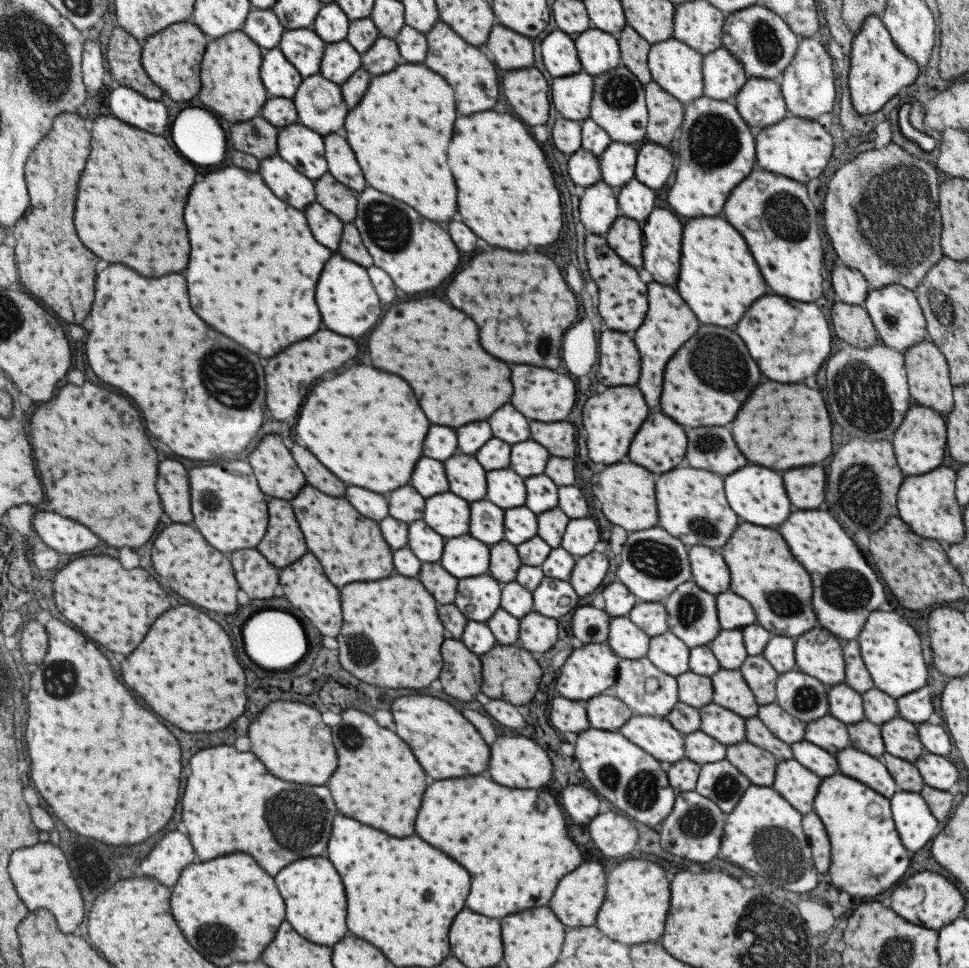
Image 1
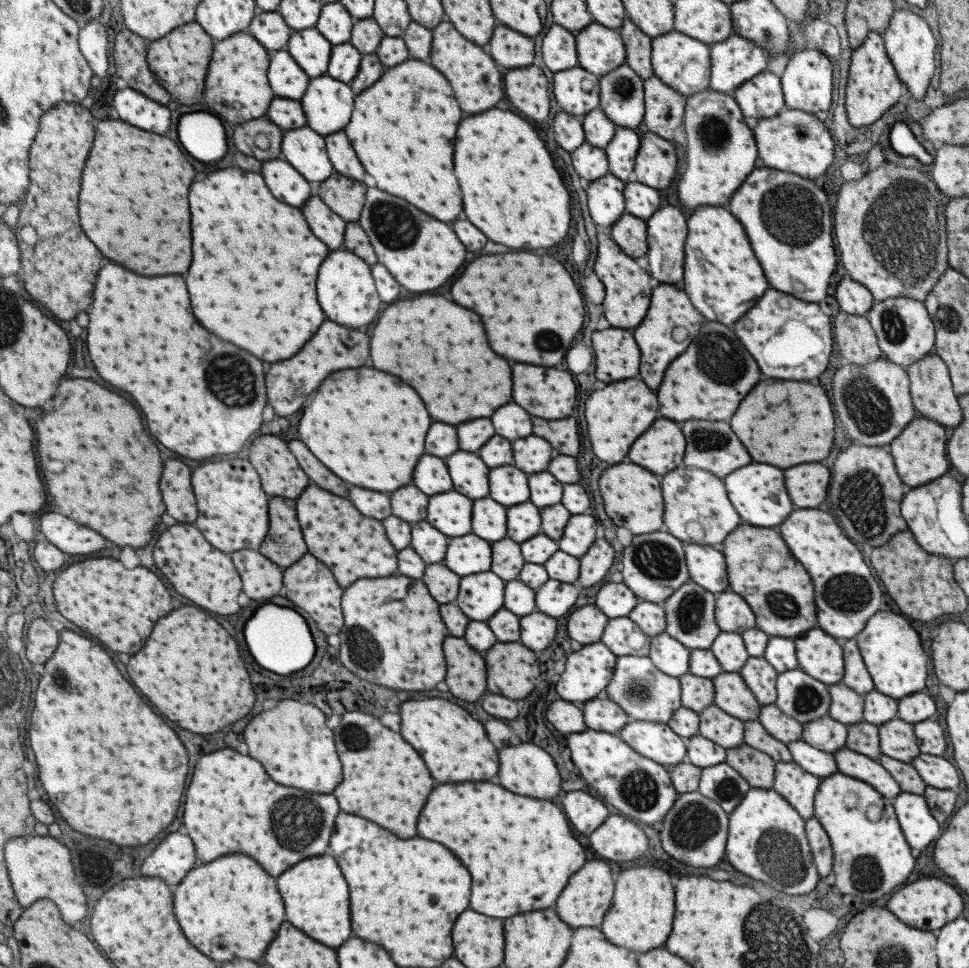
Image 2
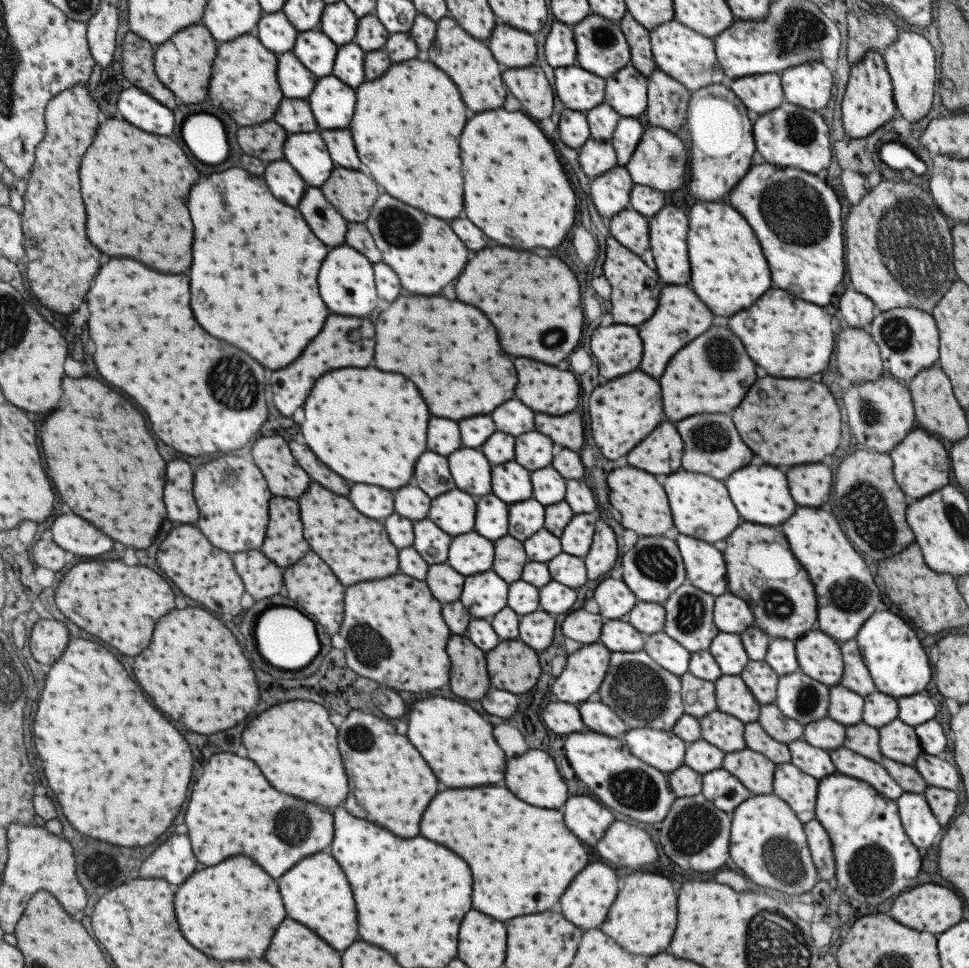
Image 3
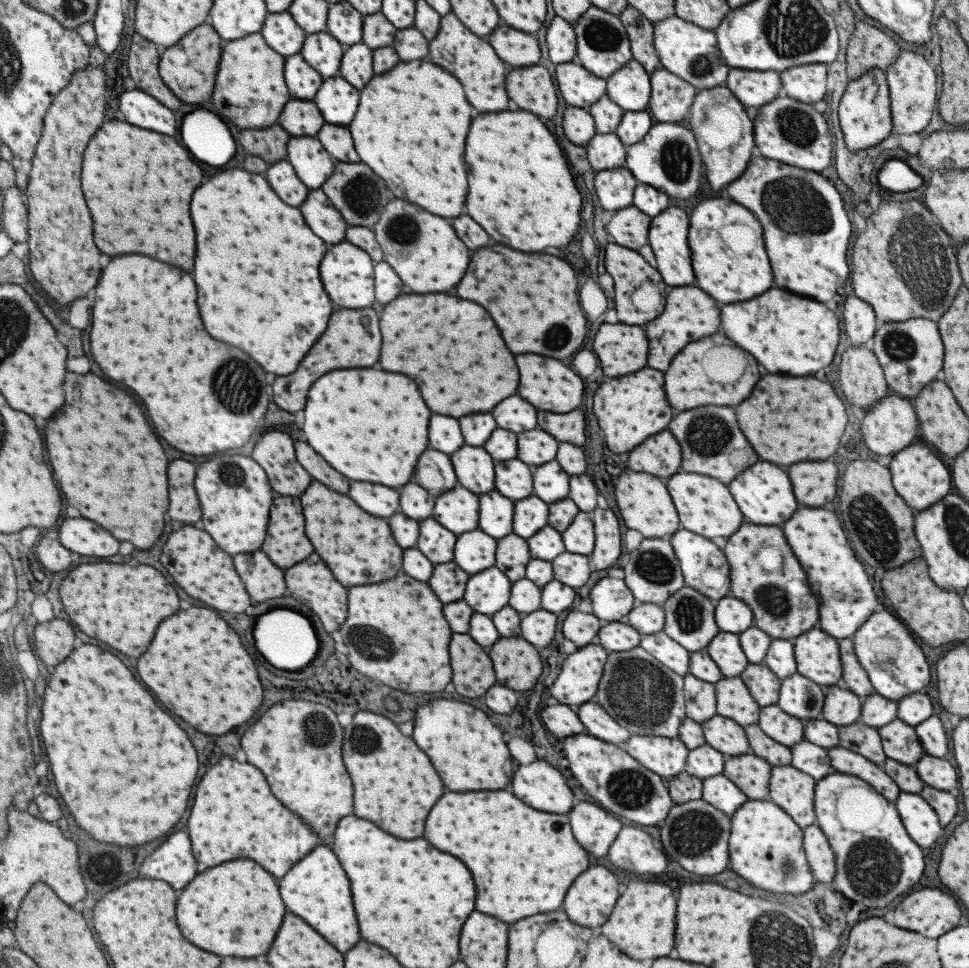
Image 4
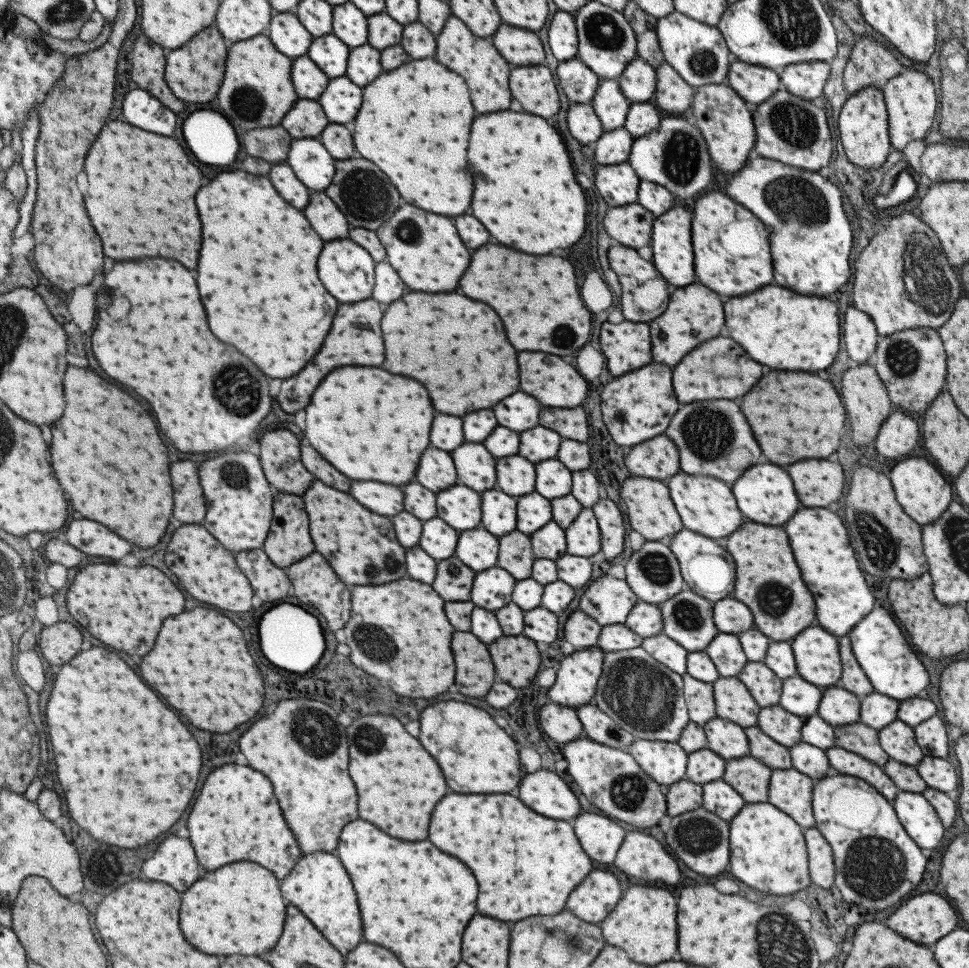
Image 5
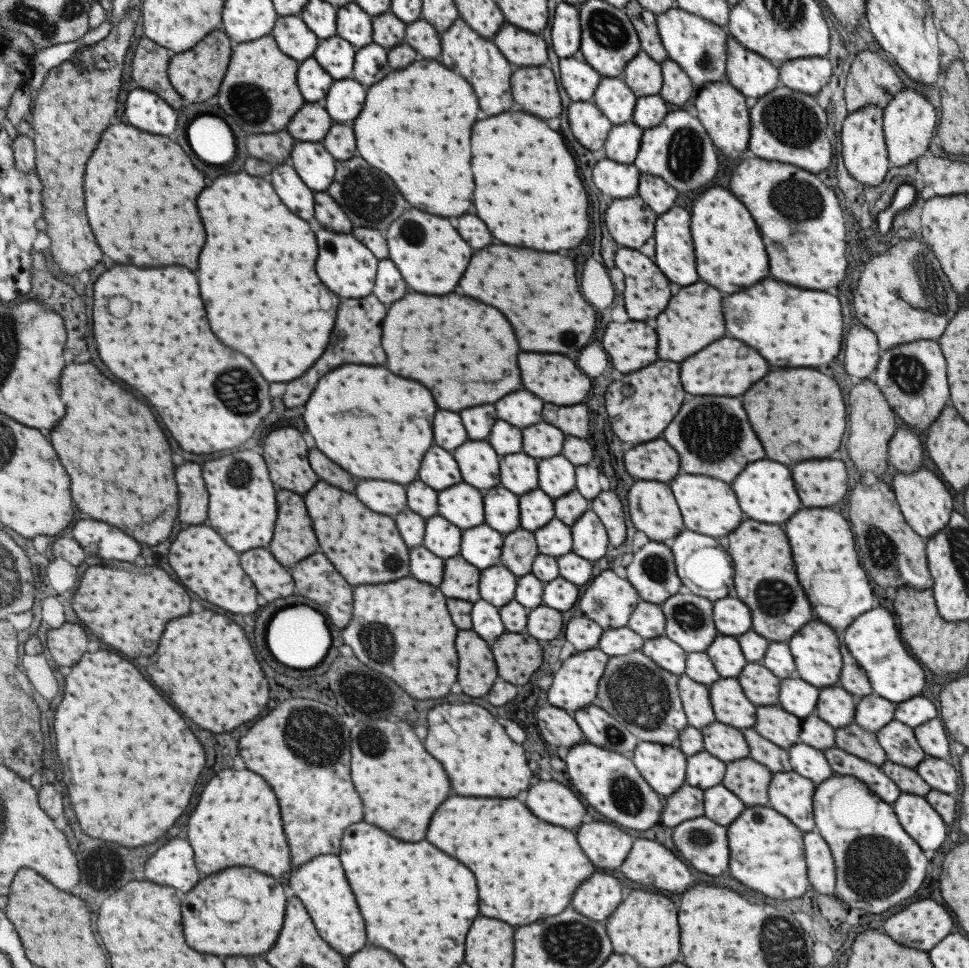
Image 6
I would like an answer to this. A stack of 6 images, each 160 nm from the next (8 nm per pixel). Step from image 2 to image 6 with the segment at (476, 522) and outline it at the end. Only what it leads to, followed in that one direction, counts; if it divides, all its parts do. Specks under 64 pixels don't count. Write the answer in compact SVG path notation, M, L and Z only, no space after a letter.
M499 484L486 490L482 496L484 523L503 536L516 530L520 523L518 496Z

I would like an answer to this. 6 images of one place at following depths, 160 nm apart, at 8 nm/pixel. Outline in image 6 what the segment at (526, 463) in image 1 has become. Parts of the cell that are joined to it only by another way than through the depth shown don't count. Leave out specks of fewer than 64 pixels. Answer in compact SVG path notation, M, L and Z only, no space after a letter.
M533 424L521 430L523 434L523 452L536 460L546 459L560 454L563 434L549 424Z

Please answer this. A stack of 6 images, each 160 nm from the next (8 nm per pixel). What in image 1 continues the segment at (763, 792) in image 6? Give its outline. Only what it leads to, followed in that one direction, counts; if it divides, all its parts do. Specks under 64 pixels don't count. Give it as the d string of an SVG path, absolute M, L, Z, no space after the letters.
M747 740L725 747L725 760L732 764L751 785L771 787L778 760L764 748Z

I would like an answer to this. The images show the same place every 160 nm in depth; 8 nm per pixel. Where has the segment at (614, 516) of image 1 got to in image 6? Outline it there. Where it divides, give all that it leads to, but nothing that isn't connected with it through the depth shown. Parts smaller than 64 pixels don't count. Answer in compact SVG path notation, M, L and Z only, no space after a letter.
M639 480L627 492L629 516L636 531L663 542L685 530L677 504L667 488L655 480Z

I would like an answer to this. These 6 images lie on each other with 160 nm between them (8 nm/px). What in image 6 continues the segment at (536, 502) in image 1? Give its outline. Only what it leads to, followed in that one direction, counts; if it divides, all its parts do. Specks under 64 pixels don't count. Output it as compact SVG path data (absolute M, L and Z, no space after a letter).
M563 455L537 461L538 487L552 499L575 488L574 466Z

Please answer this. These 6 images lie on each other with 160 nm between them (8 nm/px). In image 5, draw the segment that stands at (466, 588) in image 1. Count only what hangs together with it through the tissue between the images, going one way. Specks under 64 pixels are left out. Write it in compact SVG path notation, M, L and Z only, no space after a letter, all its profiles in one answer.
M498 567L487 568L474 574L470 601L488 611L496 611L511 602L511 593L516 580Z

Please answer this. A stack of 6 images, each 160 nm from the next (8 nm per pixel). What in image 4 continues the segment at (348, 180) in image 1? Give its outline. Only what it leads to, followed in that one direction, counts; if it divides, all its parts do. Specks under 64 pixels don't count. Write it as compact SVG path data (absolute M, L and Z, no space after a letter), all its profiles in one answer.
M324 122L317 131L317 140L323 144L323 148L331 154L333 160L359 162L351 144L351 136L345 128L331 126Z

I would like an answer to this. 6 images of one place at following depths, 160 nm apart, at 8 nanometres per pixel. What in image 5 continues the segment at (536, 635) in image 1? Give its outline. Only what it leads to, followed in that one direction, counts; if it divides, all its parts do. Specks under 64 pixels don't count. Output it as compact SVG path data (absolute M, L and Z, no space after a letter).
M537 606L524 611L522 636L533 642L553 642L557 636L557 615Z

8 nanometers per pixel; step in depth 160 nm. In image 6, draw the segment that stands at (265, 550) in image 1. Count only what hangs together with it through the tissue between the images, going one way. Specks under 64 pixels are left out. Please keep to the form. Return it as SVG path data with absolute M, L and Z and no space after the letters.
M277 488L277 522L273 528L273 540L269 552L283 566L291 566L317 550L305 506L301 496Z

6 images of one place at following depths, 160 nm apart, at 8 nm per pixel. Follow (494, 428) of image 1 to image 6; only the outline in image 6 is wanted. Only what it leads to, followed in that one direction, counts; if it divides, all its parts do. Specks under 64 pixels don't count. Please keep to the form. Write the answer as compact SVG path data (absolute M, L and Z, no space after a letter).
M527 390L511 392L509 396L503 396L501 400L497 400L493 406L501 420L517 428L535 424L541 418L541 400Z

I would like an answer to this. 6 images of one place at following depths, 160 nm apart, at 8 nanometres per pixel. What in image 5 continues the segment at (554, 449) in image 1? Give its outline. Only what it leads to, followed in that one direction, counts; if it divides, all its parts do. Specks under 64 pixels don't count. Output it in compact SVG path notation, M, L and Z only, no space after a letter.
M581 406L577 408L541 408L539 426L555 430L565 439L585 442L587 440L587 422Z

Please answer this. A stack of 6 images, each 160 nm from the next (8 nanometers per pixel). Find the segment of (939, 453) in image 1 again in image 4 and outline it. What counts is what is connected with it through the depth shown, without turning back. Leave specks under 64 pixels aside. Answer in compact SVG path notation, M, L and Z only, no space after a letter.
M921 443L908 444L892 455L887 466L891 486L914 512L925 510L949 492L950 469L948 463L936 452Z

